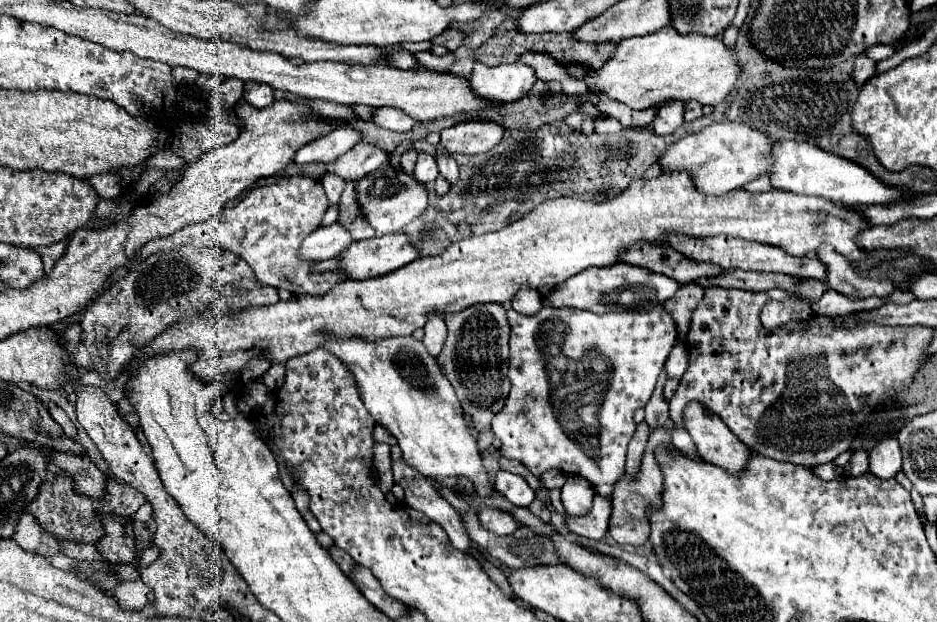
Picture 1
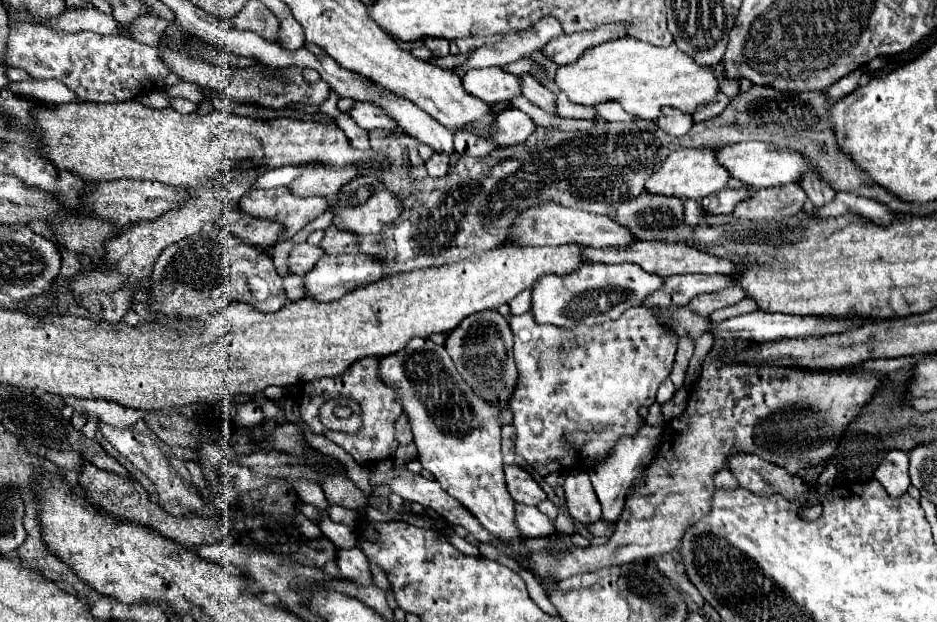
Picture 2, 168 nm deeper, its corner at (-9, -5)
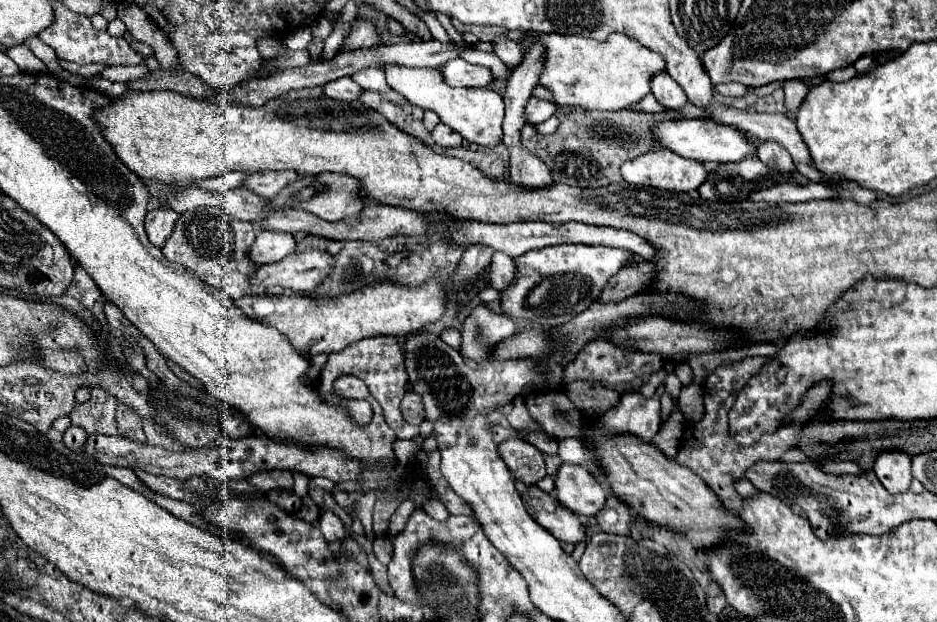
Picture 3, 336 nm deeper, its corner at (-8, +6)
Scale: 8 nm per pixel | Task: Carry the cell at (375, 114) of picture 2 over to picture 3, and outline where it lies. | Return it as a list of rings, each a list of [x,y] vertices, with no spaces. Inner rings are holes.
[[[341,77],[337,81],[331,81],[329,85],[323,87],[323,91],[327,97],[337,101],[357,101],[361,99],[361,93],[363,93],[363,89],[357,87],[357,83],[351,81],[351,77]]]

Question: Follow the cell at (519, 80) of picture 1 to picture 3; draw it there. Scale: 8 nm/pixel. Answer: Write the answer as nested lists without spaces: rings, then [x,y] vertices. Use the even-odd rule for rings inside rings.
[[[463,59],[449,61],[449,65],[445,65],[441,73],[445,81],[453,87],[487,87],[489,83],[493,83],[491,69],[481,65],[471,65]]]

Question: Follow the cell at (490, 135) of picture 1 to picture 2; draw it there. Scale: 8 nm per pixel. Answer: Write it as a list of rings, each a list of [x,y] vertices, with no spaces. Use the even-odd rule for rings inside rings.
[[[508,108],[498,116],[498,132],[494,132],[494,140],[504,146],[522,144],[536,130],[534,120],[516,108]]]

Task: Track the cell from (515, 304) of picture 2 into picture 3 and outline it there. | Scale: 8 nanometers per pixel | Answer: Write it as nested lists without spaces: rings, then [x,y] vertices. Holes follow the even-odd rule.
[[[497,251],[493,255],[493,261],[491,261],[491,267],[493,267],[493,273],[489,273],[489,283],[497,289],[497,291],[505,291],[507,287],[511,287],[517,279],[517,267],[515,267],[515,261]]]

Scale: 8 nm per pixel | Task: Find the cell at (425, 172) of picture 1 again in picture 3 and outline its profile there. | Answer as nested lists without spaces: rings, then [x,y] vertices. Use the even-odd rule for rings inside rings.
[[[439,123],[433,129],[433,143],[437,147],[459,147],[461,141],[463,141],[463,137],[457,131],[453,131],[447,125],[443,125],[443,123]]]

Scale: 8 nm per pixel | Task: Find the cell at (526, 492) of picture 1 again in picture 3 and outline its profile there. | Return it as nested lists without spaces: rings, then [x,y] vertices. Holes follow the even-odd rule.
[[[523,439],[503,441],[499,453],[513,477],[525,485],[537,485],[547,475],[543,453]]]

